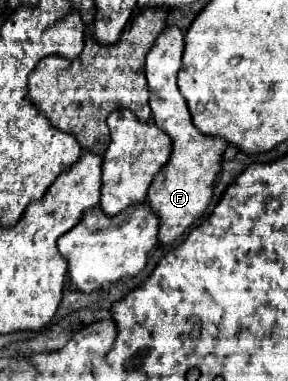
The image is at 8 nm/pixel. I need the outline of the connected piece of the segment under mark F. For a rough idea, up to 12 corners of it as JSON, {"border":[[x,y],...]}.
{"border":[[184,36],[146,56],[150,108],[172,156],[148,188],[158,242],[204,214],[226,140],[192,124],[176,86]]}

